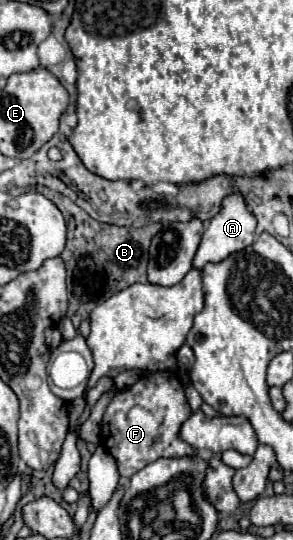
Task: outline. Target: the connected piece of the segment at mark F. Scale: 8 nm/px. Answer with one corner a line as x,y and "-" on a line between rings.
156,371
142,375
132,387
118,391
118,397
110,401
102,419
100,441
118,461
118,471
124,479
134,475
148,463
160,457
184,457
194,455
196,449
188,447
180,437
178,429
190,415
190,407
184,397
184,387
176,373

